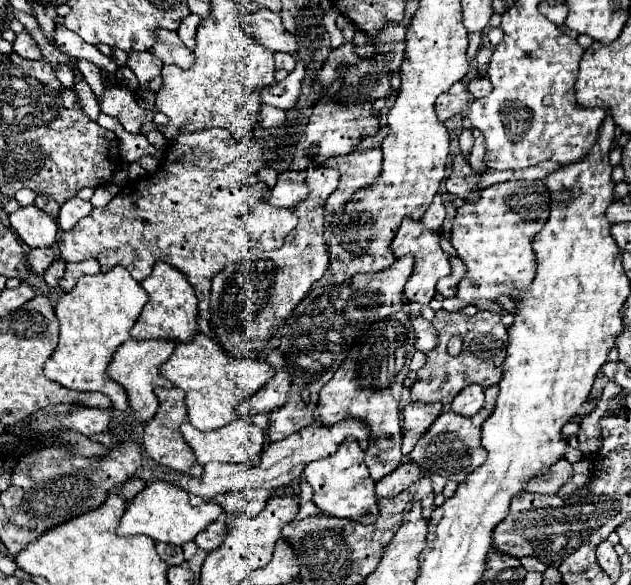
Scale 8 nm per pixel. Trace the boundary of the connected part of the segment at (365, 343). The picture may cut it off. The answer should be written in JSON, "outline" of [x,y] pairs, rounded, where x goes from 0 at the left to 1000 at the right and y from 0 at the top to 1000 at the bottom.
{"outline":[[[631,533],[612,547],[596,550],[555,598],[555,612],[529,636],[526,650],[510,660],[504,674],[504,708],[513,725],[529,725],[548,715],[577,718],[593,752],[580,769],[580,793],[593,824],[624,807],[637,786],[637,732],[631,687],[637,674],[637,653],[650,636],[650,615],[656,609],[656,561],[643,533]]]}

